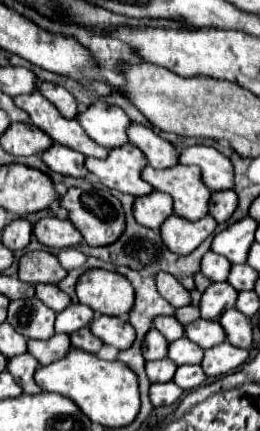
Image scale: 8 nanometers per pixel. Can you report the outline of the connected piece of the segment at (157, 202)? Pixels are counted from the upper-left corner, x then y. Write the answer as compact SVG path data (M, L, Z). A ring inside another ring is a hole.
M154 190L154 194L144 194L144 198L134 198L132 214L138 224L158 230L158 226L172 214L172 198L164 192Z

